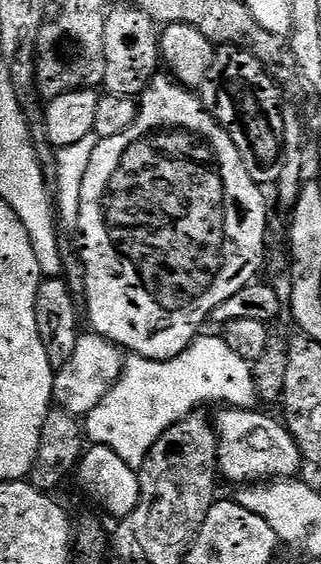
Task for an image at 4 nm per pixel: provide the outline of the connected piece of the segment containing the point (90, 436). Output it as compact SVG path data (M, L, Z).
M199 335L198 339L193 340L183 352L176 354L176 358L171 360L149 360L143 356L131 355L123 363L120 378L114 383L112 390L108 390L100 406L96 406L96 410L85 416L85 439L102 448L116 450L116 454L120 454L120 458L124 458L128 466L137 470L141 468L142 461L150 453L160 434L168 430L168 426L182 420L199 406L204 406L202 404L208 400L223 400L223 405L231 408L257 409L260 401L251 361L240 358L240 354L236 354L236 350L232 350L232 346L228 346L228 342L221 335L206 335Z

